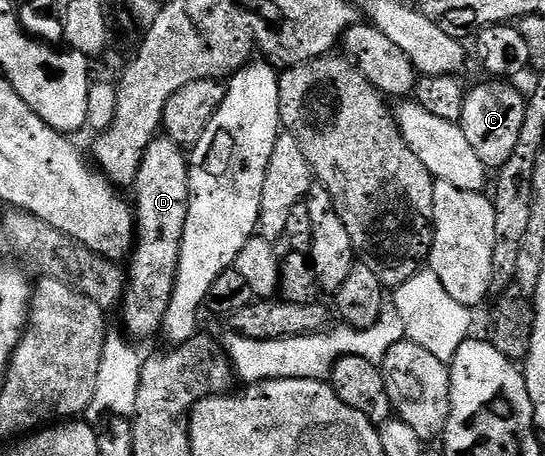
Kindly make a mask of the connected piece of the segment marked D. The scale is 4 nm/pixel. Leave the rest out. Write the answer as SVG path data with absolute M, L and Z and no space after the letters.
M158 136L147 148L137 173L135 221L137 233L127 262L127 285L123 299L125 326L134 339L161 334L164 313L171 304L177 270L180 268L180 246L187 220L189 202L190 159L175 140Z

